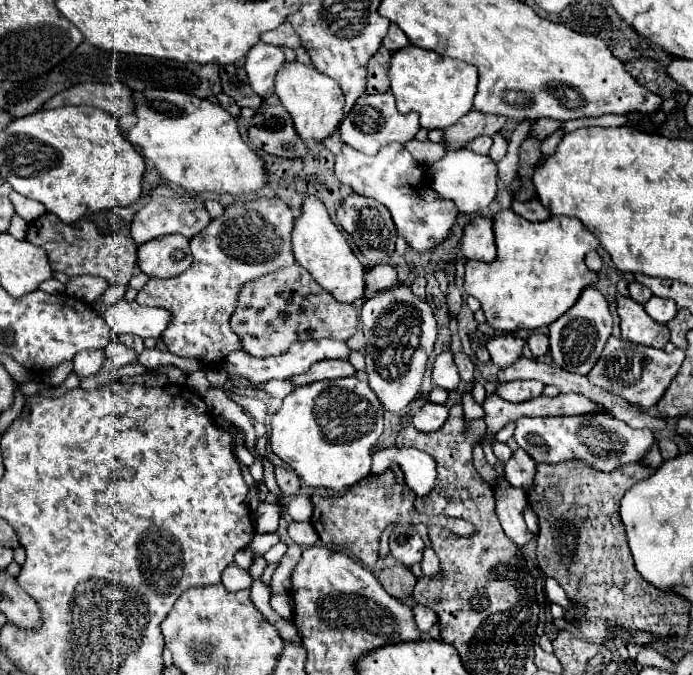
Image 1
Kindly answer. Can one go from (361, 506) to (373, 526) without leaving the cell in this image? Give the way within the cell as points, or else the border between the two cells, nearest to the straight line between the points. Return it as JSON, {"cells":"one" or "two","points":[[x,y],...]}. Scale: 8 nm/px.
{"cells":"one","points":[[362,520]]}

